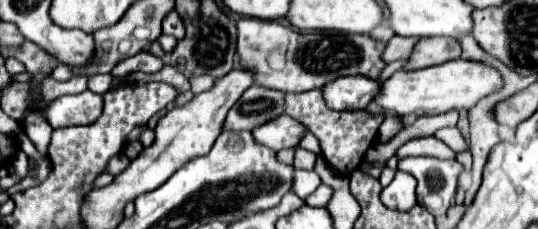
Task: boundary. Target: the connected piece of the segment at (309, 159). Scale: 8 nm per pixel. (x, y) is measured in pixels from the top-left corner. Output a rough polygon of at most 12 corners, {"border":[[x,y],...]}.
{"border":[[296,148],[294,166],[314,170],[316,156],[308,150]]}

